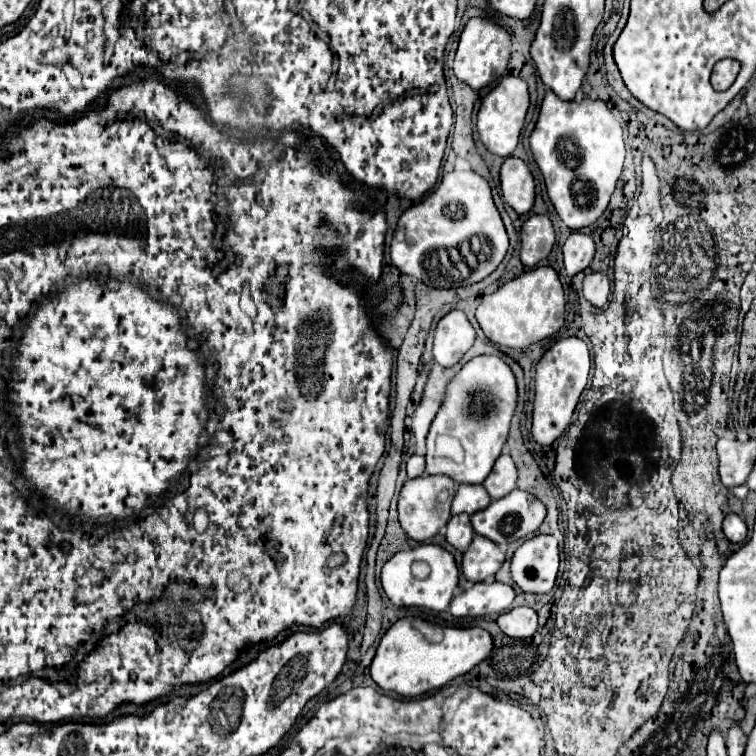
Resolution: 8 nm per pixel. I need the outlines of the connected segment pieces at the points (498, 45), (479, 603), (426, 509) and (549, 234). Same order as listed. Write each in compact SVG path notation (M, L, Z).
M470 18L460 34L458 40L458 50L456 50L456 60L454 60L454 74L460 82L466 82L474 90L480 90L494 80L498 80L508 66L510 60L510 44L512 36L498 24L492 24L486 18Z
M496 580L478 582L472 588L464 590L462 594L454 596L450 602L452 616L488 616L488 614L502 614L512 608L514 588Z
M426 474L426 476L406 480L400 490L400 496L398 496L398 518L400 518L400 524L402 524L404 532L408 534L408 538L412 538L416 542L424 542L424 540L436 536L438 530L446 522L438 522L438 518L434 514L434 506L438 504L440 508L444 508L448 512L448 506L450 506L450 500L454 494L456 494L456 486L450 476Z
M534 214L520 228L520 260L524 266L534 268L550 254L554 246L554 226L548 216Z

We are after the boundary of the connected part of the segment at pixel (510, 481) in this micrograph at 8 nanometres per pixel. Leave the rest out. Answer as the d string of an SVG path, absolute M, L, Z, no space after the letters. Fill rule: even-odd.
M502 452L500 458L496 460L492 472L484 480L484 488L488 490L488 494L494 500L498 500L498 498L504 498L506 494L510 494L516 488L516 480L518 480L516 464L514 464L514 460L508 452Z

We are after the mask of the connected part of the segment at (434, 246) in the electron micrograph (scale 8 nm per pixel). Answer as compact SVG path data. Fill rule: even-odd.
M452 170L444 174L442 182L436 186L434 192L430 192L424 200L408 208L400 220L398 228L392 236L392 246L390 246L390 258L398 266L400 272L408 276L416 276L418 280L424 280L428 286L434 288L448 288L450 284L442 282L436 278L436 274L428 272L428 262L430 254L436 252L438 248L450 248L458 246L464 240L470 240L474 234L488 238L492 244L492 264L482 264L480 266L480 278L478 282L489 276L496 270L496 266L504 260L508 252L508 236L500 218L500 212L496 210L490 194L488 182L476 174L474 170Z

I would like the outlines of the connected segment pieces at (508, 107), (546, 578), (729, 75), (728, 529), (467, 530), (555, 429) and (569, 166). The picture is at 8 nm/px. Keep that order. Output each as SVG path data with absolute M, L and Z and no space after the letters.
M506 76L500 80L498 86L494 86L486 98L482 100L482 106L478 110L478 120L476 128L480 134L480 142L496 156L510 156L518 144L518 134L524 126L524 116L530 106L530 96L528 96L528 86L522 78L516 76Z
M538 534L516 548L512 556L512 578L524 590L532 594L548 594L558 576L560 564L558 540L554 536Z
M723 59L716 63L712 74L711 84L717 91L727 90L740 72L740 62L735 59Z
M726 514L724 522L722 522L722 532L730 542L744 542L748 528L746 528L746 522L744 522L742 516Z
M456 514L448 520L448 526L446 526L446 540L458 548L458 550L466 550L470 546L474 538L474 528L470 524L470 516L468 514Z
M570 336L558 340L552 348L544 352L544 356L536 366L536 376L534 376L536 396L534 396L534 414L532 414L532 436L538 444L550 446L568 428L574 408L586 386L588 372L590 372L590 354L582 338Z
M548 90L540 106L536 128L530 134L530 150L562 222L572 230L594 224L606 210L624 164L622 126L608 106L588 96L580 102L562 100Z

